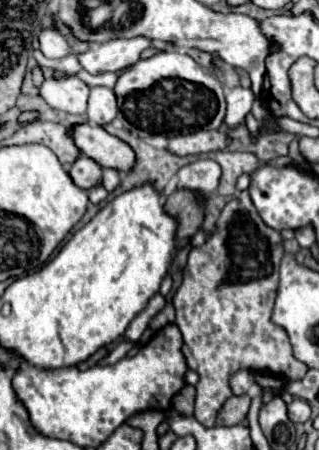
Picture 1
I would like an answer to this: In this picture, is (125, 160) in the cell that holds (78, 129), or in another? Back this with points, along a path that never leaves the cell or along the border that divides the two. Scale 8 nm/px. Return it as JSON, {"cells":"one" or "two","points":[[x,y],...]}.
{"cells":"one","points":[[82,139]]}

